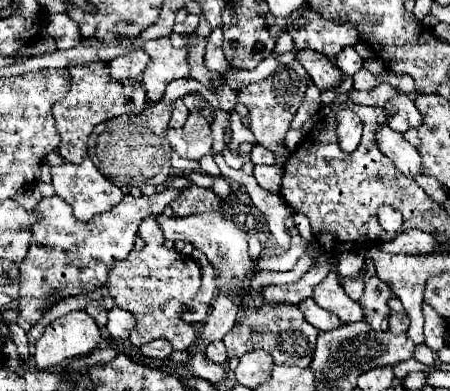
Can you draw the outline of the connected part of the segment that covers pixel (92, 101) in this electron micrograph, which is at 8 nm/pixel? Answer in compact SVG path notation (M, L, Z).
M105 61L91 63L87 67L69 67L71 89L63 101L53 105L53 117L57 121L57 131L61 135L59 155L69 163L81 163L87 153L87 139L97 123L113 119L117 115L137 115L145 109L147 97L141 81L125 79L125 83L109 81L109 69Z

